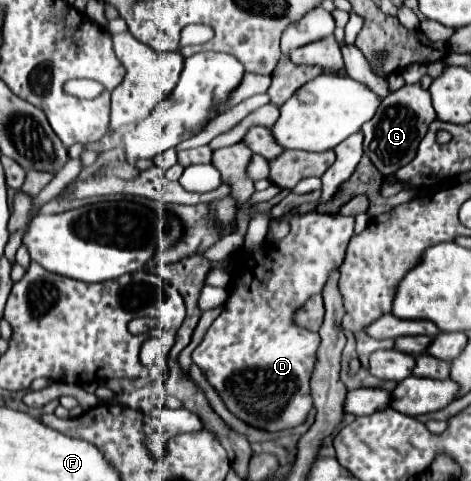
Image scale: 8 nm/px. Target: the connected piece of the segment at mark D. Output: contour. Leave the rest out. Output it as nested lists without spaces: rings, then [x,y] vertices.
[[[309,212],[305,216],[289,216],[291,232],[277,244],[265,244],[257,254],[243,254],[239,266],[235,268],[235,284],[229,284],[229,298],[221,316],[211,324],[205,340],[193,350],[193,362],[201,368],[207,382],[217,390],[223,404],[231,414],[235,414],[245,424],[265,430],[281,432],[295,428],[307,420],[309,410],[313,408],[313,398],[309,392],[309,380],[313,366],[317,362],[317,346],[321,336],[293,324],[293,314],[303,306],[309,296],[319,294],[323,284],[329,280],[331,270],[339,268],[347,244],[353,236],[355,218],[349,216],[327,216],[319,212]]]

